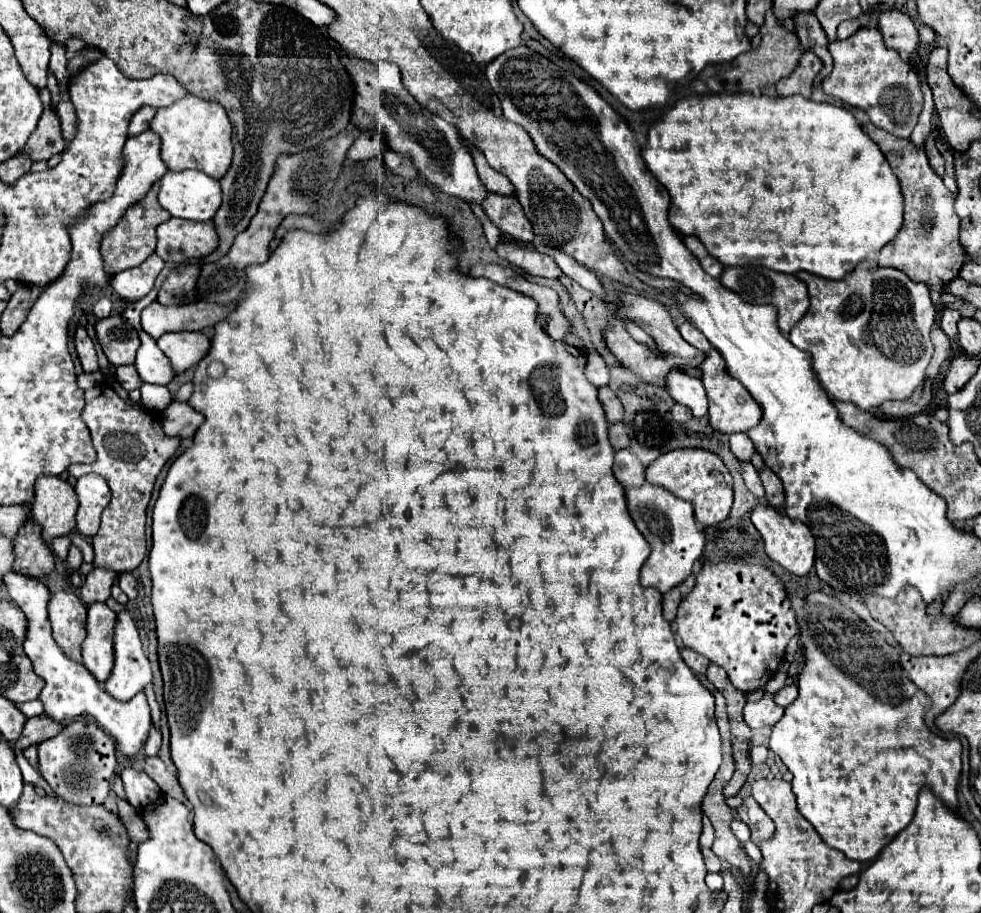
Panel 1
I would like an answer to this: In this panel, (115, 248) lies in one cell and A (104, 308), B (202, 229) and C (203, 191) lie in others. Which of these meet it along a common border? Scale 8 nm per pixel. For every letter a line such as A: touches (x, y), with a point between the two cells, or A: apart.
A: apart
B: touches (156, 233)
C: touches (159, 202)

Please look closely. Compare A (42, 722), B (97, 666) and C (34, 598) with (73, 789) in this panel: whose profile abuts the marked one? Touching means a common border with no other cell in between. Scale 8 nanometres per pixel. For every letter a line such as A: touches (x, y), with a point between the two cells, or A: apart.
A: touches (51, 737)
B: apart
C: touches (106, 732)

